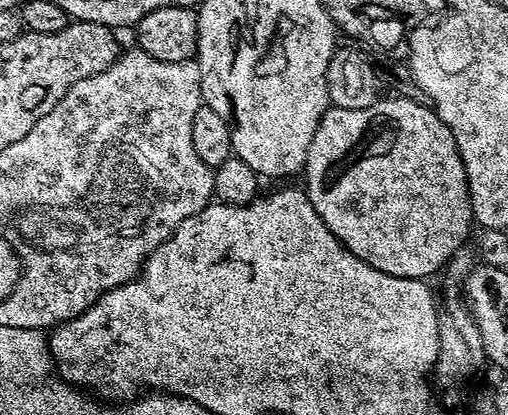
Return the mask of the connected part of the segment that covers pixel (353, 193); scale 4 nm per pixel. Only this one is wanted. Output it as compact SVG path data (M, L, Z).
M401 94L390 96L387 100L378 98L374 104L364 109L348 110L333 106L327 107L326 113L320 118L316 126L316 134L310 143L308 158L304 169L304 191L307 198L312 202L316 214L332 230L334 237L357 258L368 262L376 270L380 270L389 276L396 278L412 278L413 280L426 280L433 272L441 273L449 264L458 249L467 243L466 235L472 229L472 217L470 214L470 187L466 181L464 162L460 158L460 150L456 146L456 138L452 138L452 130L438 117L433 107L427 106L423 101L410 100Z

